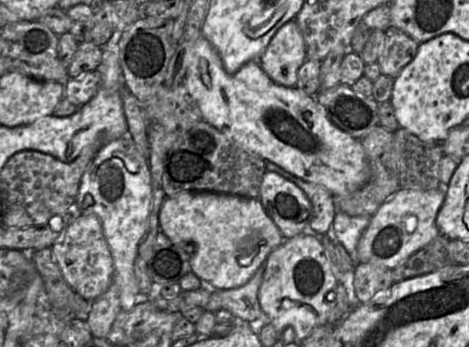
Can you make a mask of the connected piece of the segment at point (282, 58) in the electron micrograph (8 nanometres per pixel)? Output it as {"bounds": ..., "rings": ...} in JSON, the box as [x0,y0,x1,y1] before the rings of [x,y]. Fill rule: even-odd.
{"bounds":[257,19,306,87],"rings":[[[293,19],[277,30],[257,61],[274,82],[296,87],[299,68],[306,59],[305,41]]]}

